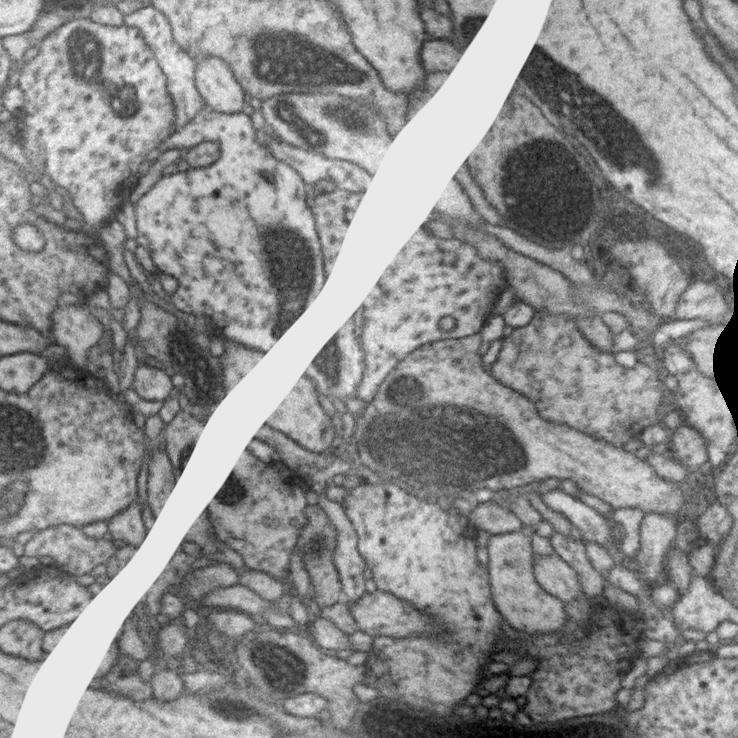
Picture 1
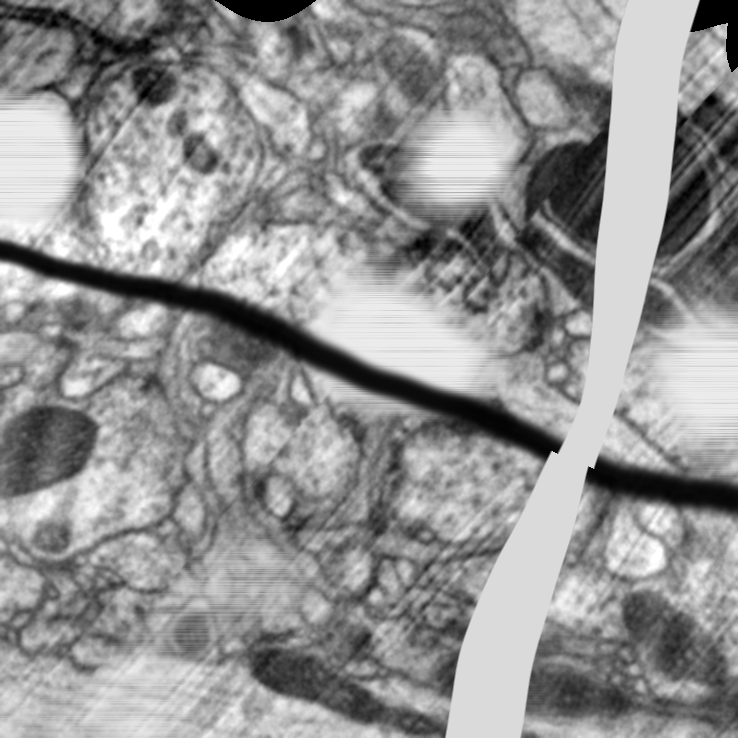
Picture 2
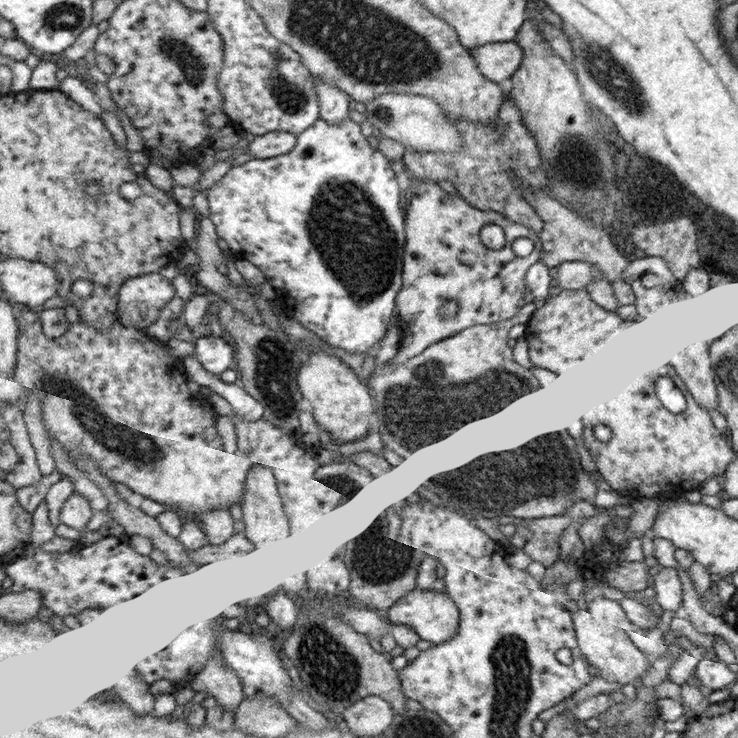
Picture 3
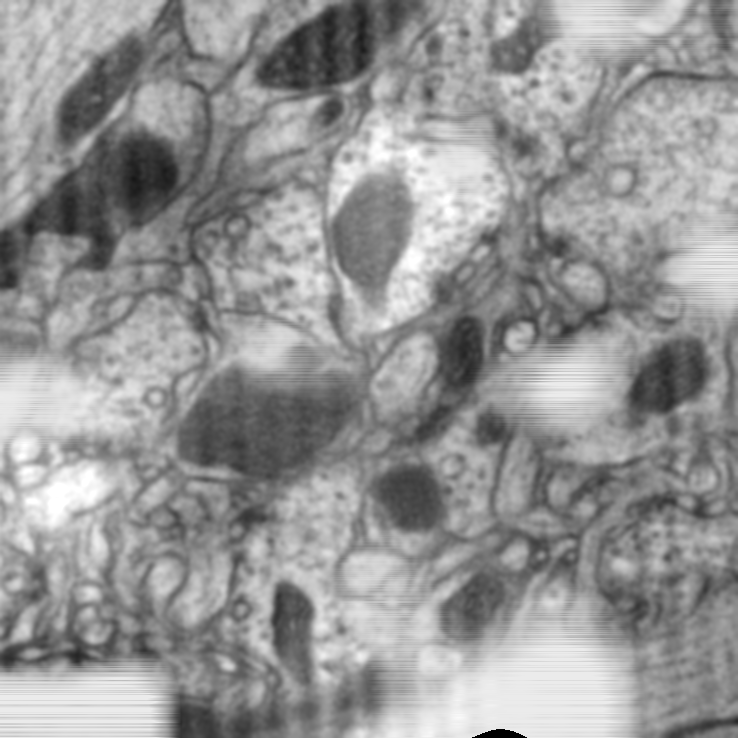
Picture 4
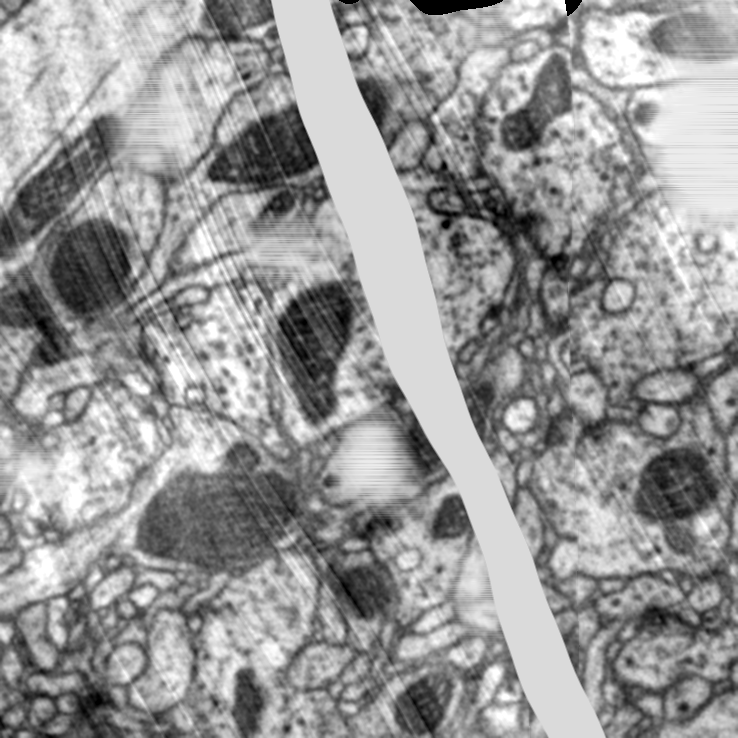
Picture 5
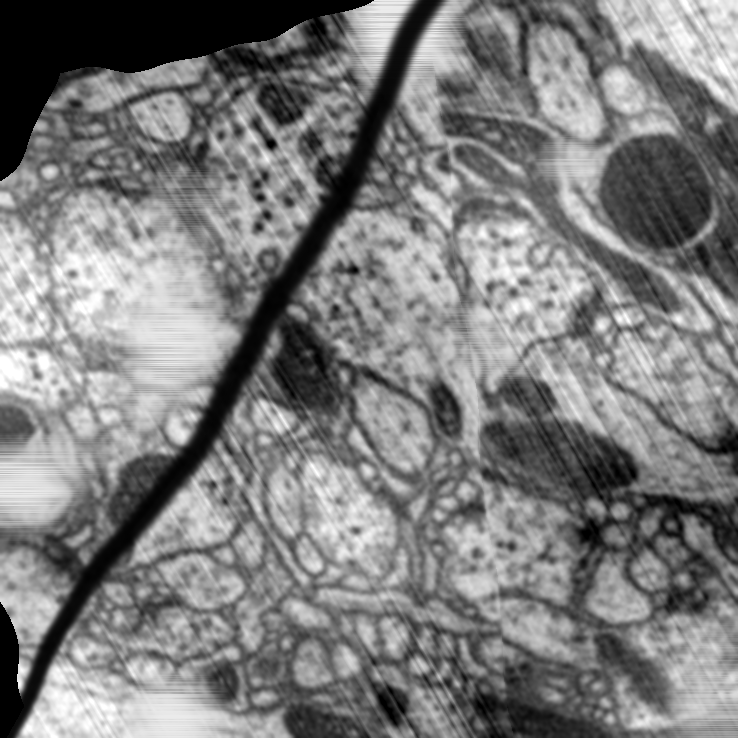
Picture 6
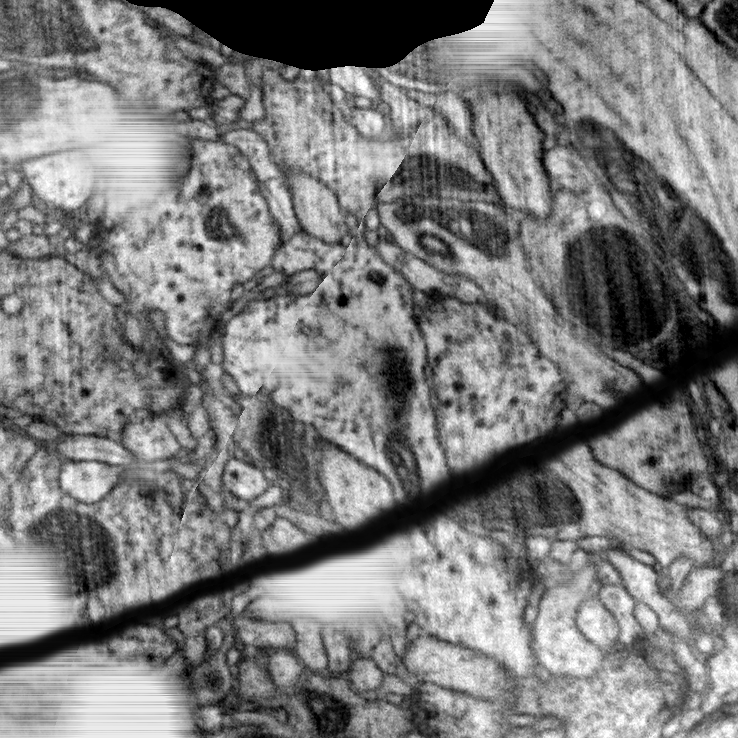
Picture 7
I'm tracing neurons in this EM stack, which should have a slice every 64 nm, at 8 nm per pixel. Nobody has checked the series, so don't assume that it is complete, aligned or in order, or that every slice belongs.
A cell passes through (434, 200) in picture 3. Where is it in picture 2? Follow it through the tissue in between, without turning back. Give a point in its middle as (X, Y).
(470, 322)

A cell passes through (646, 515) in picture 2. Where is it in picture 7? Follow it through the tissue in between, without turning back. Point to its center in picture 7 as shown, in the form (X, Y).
(596, 622)

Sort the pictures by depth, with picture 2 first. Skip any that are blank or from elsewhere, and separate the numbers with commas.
2, 6, 7, 1, 5, 4, 3

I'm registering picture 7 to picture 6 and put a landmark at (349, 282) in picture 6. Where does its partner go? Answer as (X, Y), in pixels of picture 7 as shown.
(316, 340)

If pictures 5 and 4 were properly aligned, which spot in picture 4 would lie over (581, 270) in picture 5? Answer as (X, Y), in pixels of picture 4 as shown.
(578, 156)

